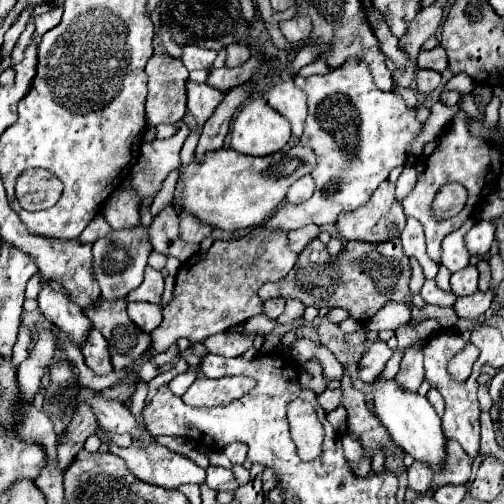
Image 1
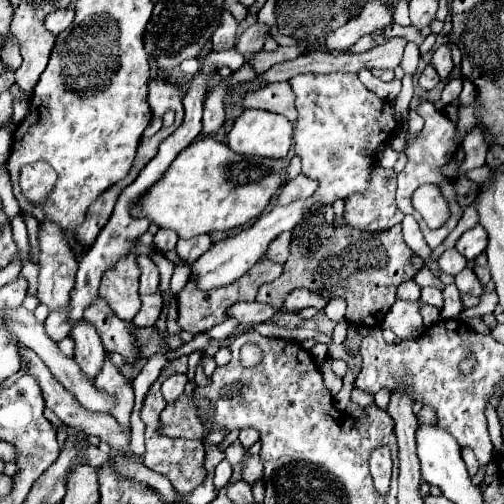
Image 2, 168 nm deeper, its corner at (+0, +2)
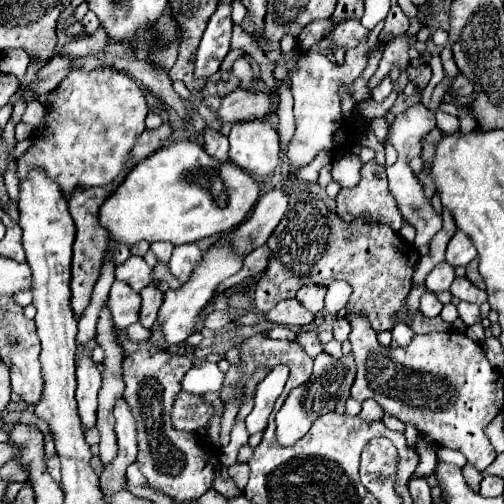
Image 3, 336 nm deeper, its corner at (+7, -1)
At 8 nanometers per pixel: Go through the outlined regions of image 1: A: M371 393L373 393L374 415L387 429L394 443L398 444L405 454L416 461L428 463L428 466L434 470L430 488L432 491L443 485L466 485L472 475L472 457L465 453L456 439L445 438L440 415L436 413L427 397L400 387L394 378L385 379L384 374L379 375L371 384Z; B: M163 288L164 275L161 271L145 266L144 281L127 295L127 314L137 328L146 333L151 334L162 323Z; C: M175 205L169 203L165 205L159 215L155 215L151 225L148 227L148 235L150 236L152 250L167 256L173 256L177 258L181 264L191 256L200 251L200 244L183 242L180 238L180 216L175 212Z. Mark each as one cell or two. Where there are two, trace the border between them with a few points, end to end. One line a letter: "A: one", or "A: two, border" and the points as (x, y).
A: two, border (446, 438), (441, 466), (434, 470)
B: two, border (128, 302), (146, 301), (160, 305)
C: one

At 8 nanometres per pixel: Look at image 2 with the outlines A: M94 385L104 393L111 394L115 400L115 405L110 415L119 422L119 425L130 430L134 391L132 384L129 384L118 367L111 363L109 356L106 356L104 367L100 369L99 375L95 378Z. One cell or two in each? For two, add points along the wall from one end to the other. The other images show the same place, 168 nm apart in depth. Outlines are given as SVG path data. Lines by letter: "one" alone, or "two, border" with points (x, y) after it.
A: one

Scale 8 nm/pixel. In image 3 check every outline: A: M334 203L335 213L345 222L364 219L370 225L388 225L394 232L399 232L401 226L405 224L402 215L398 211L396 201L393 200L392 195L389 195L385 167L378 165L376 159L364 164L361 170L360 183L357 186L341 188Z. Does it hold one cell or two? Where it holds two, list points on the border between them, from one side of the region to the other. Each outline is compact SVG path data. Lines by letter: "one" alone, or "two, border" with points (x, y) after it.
A: one

